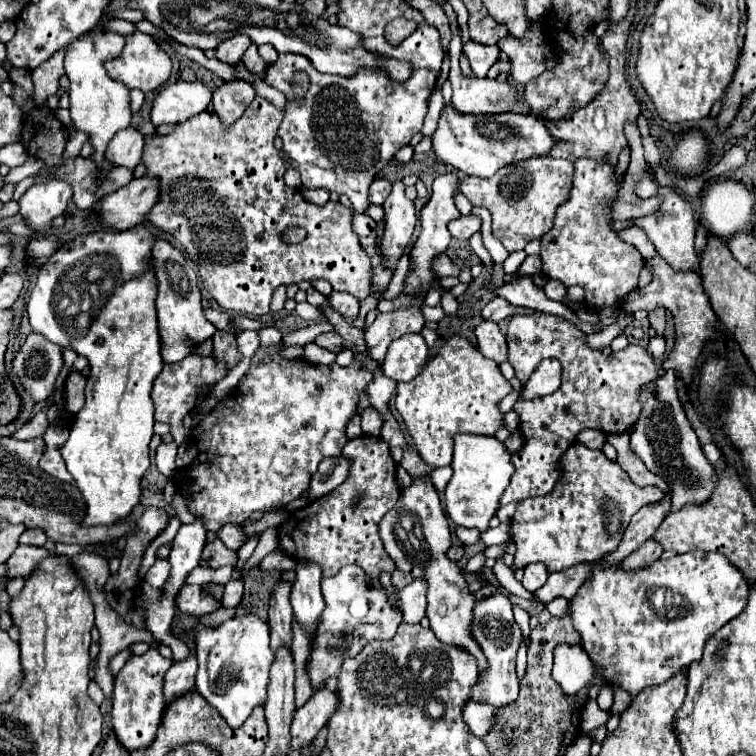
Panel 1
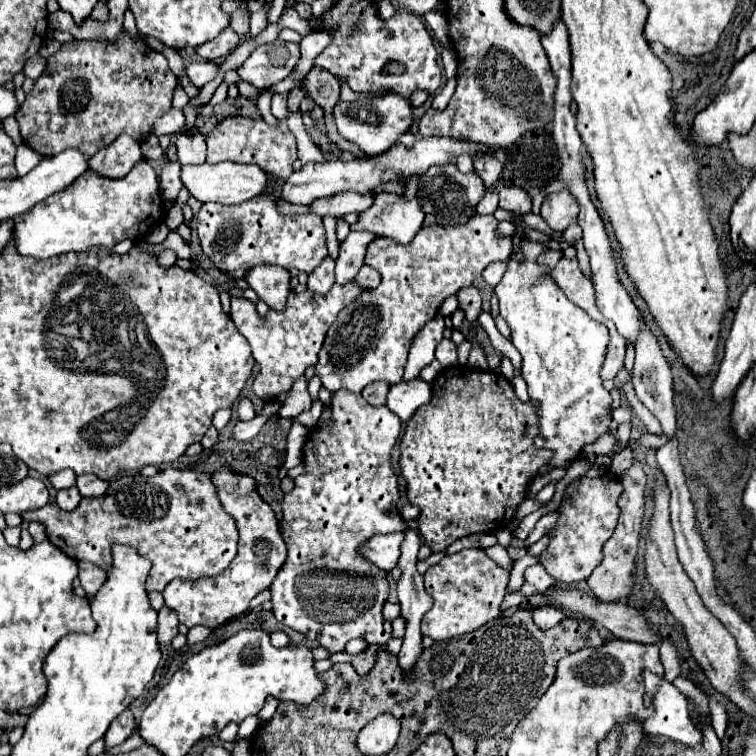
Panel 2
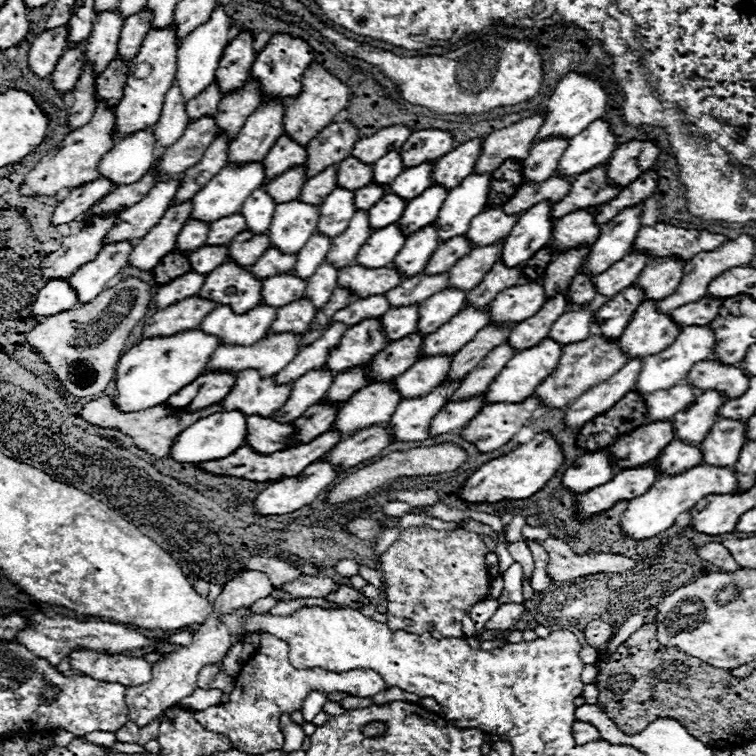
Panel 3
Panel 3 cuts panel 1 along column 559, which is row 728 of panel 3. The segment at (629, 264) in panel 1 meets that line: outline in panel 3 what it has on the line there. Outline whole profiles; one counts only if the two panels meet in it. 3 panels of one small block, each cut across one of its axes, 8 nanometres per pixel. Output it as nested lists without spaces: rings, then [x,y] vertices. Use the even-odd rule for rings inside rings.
[[[260,634],[260,648],[254,652],[254,656],[244,664],[242,672],[236,676],[236,686],[230,694],[230,702],[222,702],[218,706],[206,708],[196,712],[198,722],[202,722],[202,726],[206,726],[208,730],[226,734],[232,742],[234,748],[240,752],[248,752],[248,754],[266,754],[270,750],[282,750],[282,730],[280,730],[280,716],[284,712],[292,714],[294,710],[302,708],[304,698],[310,692],[348,692],[350,696],[360,696],[360,698],[372,698],[378,692],[386,690],[386,684],[382,680],[380,674],[372,672],[372,670],[350,670],[350,672],[300,672],[298,668],[294,668],[288,660],[288,644],[270,636],[270,634]]]

